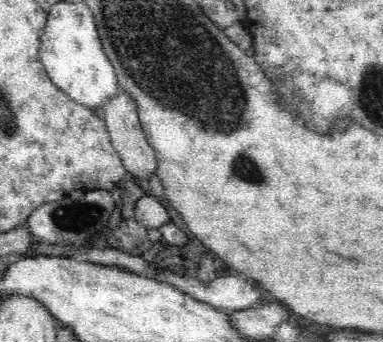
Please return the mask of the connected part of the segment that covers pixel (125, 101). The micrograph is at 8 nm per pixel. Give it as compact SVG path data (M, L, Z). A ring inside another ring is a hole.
M119 89L119 93L113 99L105 101L102 108L104 122L112 144L117 155L121 158L128 176L134 177L137 181L143 181L149 180L150 175L156 175L158 173L157 158L145 137L134 99Z

